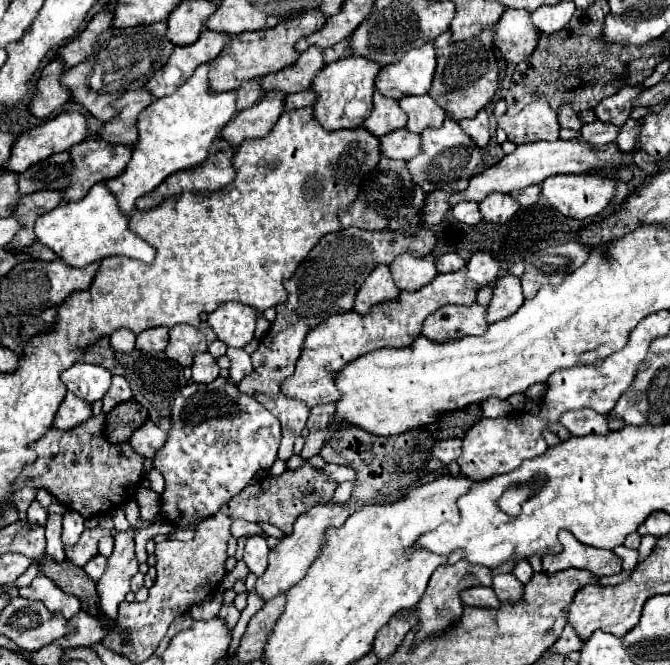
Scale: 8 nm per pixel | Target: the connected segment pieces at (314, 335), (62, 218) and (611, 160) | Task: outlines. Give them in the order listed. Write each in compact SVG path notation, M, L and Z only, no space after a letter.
M465 268L451 274L437 274L431 284L417 292L401 292L393 300L385 300L371 308L369 314L361 316L357 312L345 312L337 316L329 316L317 328L313 328L303 342L301 356L297 360L295 372L291 378L281 382L281 392L289 398L305 402L309 408L319 404L329 404L339 400L339 392L333 380L333 374L341 370L347 362L377 350L377 348L403 348L409 346L415 338L421 336L423 320L447 304L473 304L477 298L479 284L471 284L465 280Z
M103 182L95 184L85 198L59 204L51 212L39 216L35 222L35 236L37 242L51 248L63 264L73 268L83 268L107 256L127 256L145 264L151 264L155 258L155 250L129 230L129 216L121 214L115 196Z
M555 140L555 142L533 142L533 144L519 144L515 152L503 156L495 166L475 174L469 178L469 186L463 192L457 192L449 198L449 206L457 206L461 202L481 202L485 194L491 192L515 192L523 190L531 184L541 184L545 178L555 176L555 174L585 174L595 166L621 166L623 162L629 162L631 154L621 154L615 144L609 144L605 150L603 148L593 148L587 142L581 140Z

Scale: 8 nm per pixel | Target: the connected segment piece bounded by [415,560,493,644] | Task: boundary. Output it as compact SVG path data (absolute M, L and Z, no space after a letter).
M461 560L457 564L447 564L441 566L433 572L429 586L425 590L425 596L421 596L419 600L419 630L415 634L415 644L425 640L427 636L445 632L463 612L463 604L459 600L459 594L467 588L467 586L475 586L475 584L491 584L493 580L493 570L479 566L479 564L469 564L467 560Z

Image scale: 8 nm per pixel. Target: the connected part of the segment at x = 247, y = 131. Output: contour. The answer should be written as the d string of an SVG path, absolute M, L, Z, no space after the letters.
M263 92L251 108L239 112L233 120L229 120L229 124L225 124L219 138L229 142L231 148L237 148L243 140L267 136L283 112L283 98L283 92Z

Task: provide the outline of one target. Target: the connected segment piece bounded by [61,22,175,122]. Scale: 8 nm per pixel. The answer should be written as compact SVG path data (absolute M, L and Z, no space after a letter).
M165 22L149 24L149 26L133 26L133 28L109 28L103 32L95 46L93 54L63 72L61 84L65 84L65 90L71 94L71 100L81 104L89 114L93 114L101 122L109 122L113 116L117 116L117 110L111 108L111 102L121 98L127 90L143 88L153 76L153 72L161 70L167 58L173 52L173 44L165 40Z

